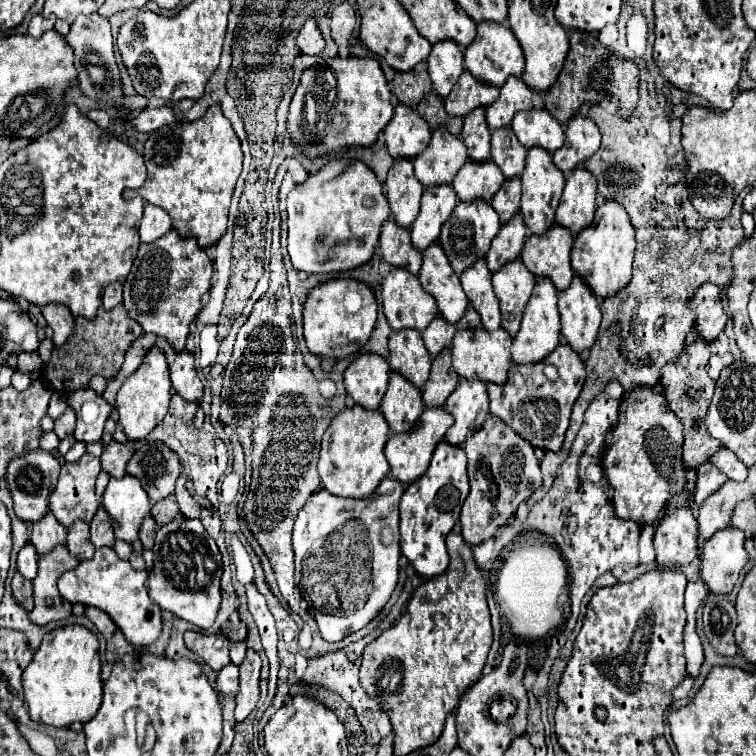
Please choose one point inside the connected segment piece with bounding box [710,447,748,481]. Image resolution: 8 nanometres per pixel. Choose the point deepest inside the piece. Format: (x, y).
(726, 461)

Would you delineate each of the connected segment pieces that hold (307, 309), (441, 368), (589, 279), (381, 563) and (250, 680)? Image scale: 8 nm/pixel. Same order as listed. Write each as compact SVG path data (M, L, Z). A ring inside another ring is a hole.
M332 279L316 285L304 303L304 339L314 355L342 359L356 353L372 335L378 303L372 289L356 279Z
M446 347L432 363L430 377L424 385L424 403L426 407L440 407L446 403L448 395L456 389L456 383L460 381L458 373L450 365L450 349Z
M604 201L596 209L596 217L592 225L582 229L576 235L572 255L570 255L572 267L588 283L588 287L594 291L596 297L614 295L632 277L632 259L634 259L634 249L636 249L634 233L636 231L632 227L628 211L616 201Z
M392 475L384 477L376 491L364 499L344 499L320 489L300 509L294 523L292 545L296 561L296 585L308 601L308 611L314 615L320 635L326 641L340 641L346 635L362 629L390 599L398 583L398 559L400 559L399 503L404 485Z
M254 649L246 651L246 659L240 665L240 695L236 699L236 721L244 721L256 707L260 697L260 669L262 659Z

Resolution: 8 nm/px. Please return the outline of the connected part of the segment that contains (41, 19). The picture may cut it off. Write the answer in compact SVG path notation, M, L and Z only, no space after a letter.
M34 15L32 21L30 21L30 27L28 27L28 35L30 35L30 37L36 37L36 39L42 37L46 31L54 29L54 21L56 21L54 15L48 15L48 17L44 17L44 15Z

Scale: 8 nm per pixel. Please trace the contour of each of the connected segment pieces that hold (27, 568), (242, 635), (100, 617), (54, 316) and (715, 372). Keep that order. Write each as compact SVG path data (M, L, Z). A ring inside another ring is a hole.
M32 543L24 545L18 553L18 571L26 577L26 579L34 579L36 571L38 571L38 553L32 547Z
M238 623L238 625L234 625L234 627L228 627L226 631L224 631L224 635L228 635L228 639L232 641L232 643L238 643L238 641L244 641L246 639L246 635L248 635L248 627L246 627L246 623Z
M86 607L86 615L88 615L88 619L98 627L98 631L100 631L106 639L112 639L114 631L116 631L116 625L114 625L114 621L112 621L104 611L100 611L100 609L96 609L96 607Z
M48 305L48 307L42 307L42 315L44 315L46 323L54 331L54 337L52 337L54 347L64 345L66 339L74 331L74 317L68 311L68 307L64 307L64 305Z
M726 353L726 355L712 355L710 361L708 361L706 371L708 371L708 375L716 381L718 375L720 375L720 371L722 371L724 367L728 367L730 363L732 363L732 353Z

